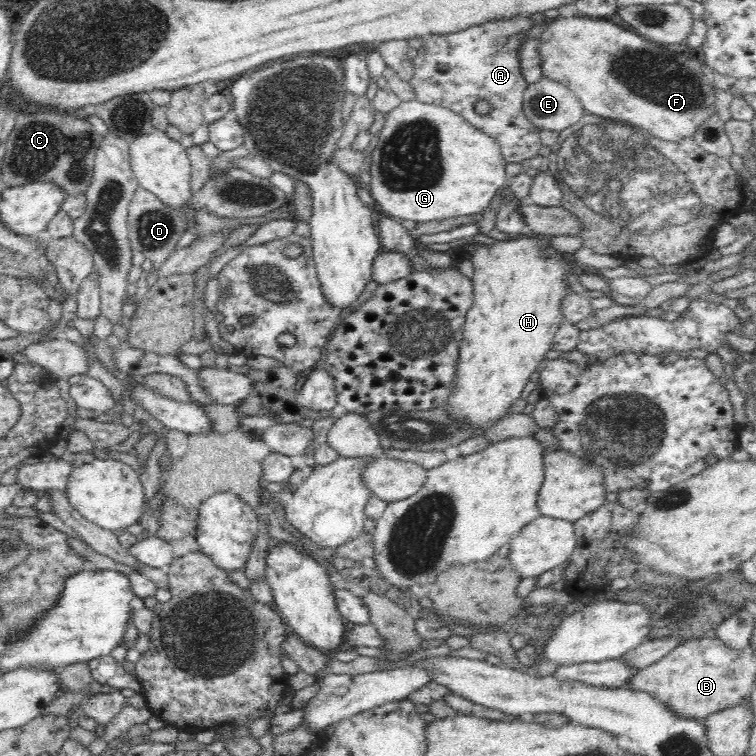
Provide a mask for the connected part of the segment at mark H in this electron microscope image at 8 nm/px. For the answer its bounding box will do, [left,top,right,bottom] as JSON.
[444,230,580,429]

